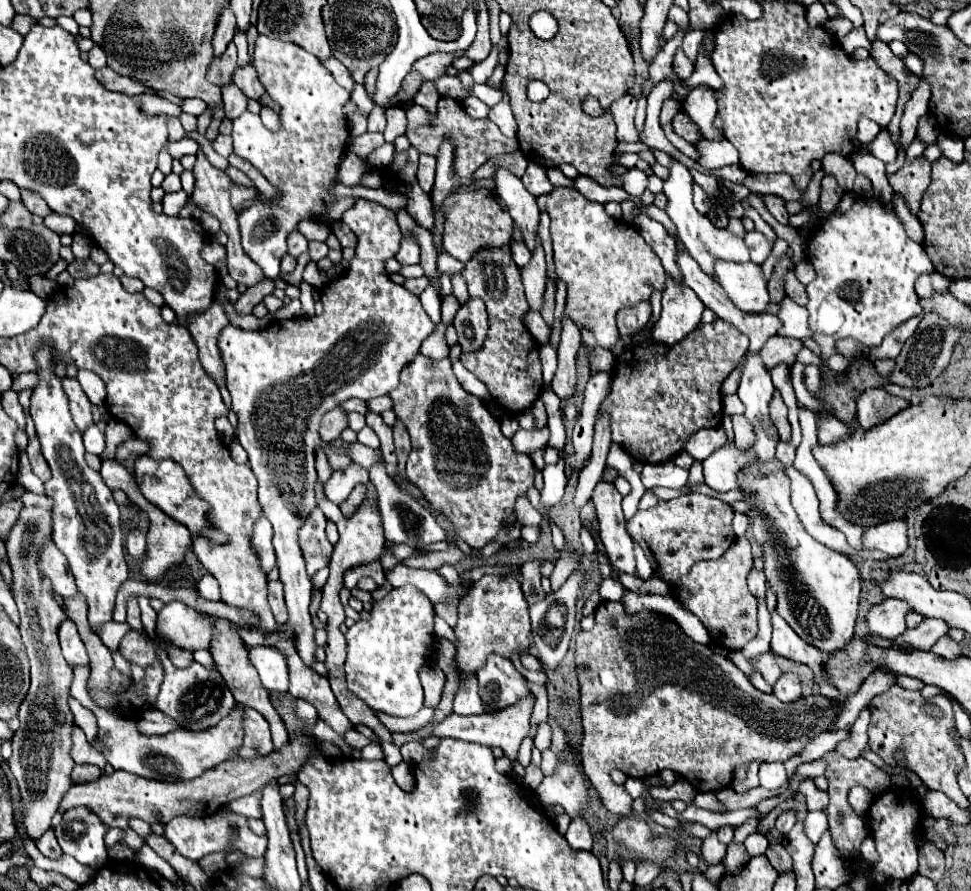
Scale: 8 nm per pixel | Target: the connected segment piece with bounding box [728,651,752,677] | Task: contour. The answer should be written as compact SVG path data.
M732 651L728 654L728 658L748 677L752 673L752 667L749 660L741 651Z

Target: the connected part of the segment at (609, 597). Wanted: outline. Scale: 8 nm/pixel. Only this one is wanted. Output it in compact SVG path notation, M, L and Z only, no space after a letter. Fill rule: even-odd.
M606 579L604 583L602 583L602 587L600 587L600 597L604 601L620 601L620 599L624 599L622 597L622 591L624 591L624 595L626 595L626 587L622 589L622 585L618 585L616 581L612 583L614 579ZM616 587L616 589L614 589Z

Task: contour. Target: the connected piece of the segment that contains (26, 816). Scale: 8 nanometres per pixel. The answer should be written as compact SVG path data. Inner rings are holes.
M24 491L20 501L24 503L24 509L18 523L10 531L6 551L12 567L16 605L20 609L20 633L32 667L32 685L20 705L20 727L12 739L14 751L8 759L8 765L20 787L22 827L32 841L38 841L52 827L52 817L58 811L64 793L68 793L72 787L70 771L74 761L70 757L70 733L74 719L68 707L72 669L68 669L58 643L58 627L68 617L64 609L58 607L58 603L52 599L50 581L44 579L36 567L40 545L50 539L52 531L52 501L48 501L48 497L34 495L32 491Z

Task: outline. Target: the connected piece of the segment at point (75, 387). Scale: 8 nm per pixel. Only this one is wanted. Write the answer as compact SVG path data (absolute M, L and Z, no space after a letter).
M64 375L62 377L62 387L64 387L64 393L68 395L68 401L70 401L70 413L74 417L74 423L80 431L84 431L90 423L92 423L92 415L90 415L90 401L86 397L86 393L82 391L80 383L76 377L68 377Z

